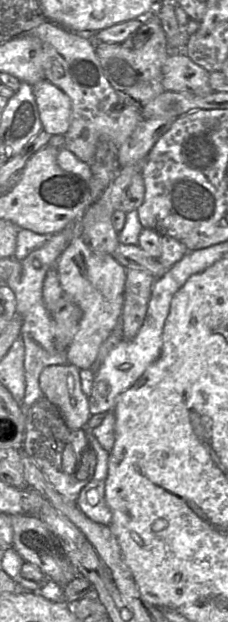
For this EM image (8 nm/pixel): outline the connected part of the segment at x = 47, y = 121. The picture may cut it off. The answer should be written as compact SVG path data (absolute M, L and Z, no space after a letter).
M47 80L31 85L42 122L42 130L50 135L64 135L70 125L71 101Z

